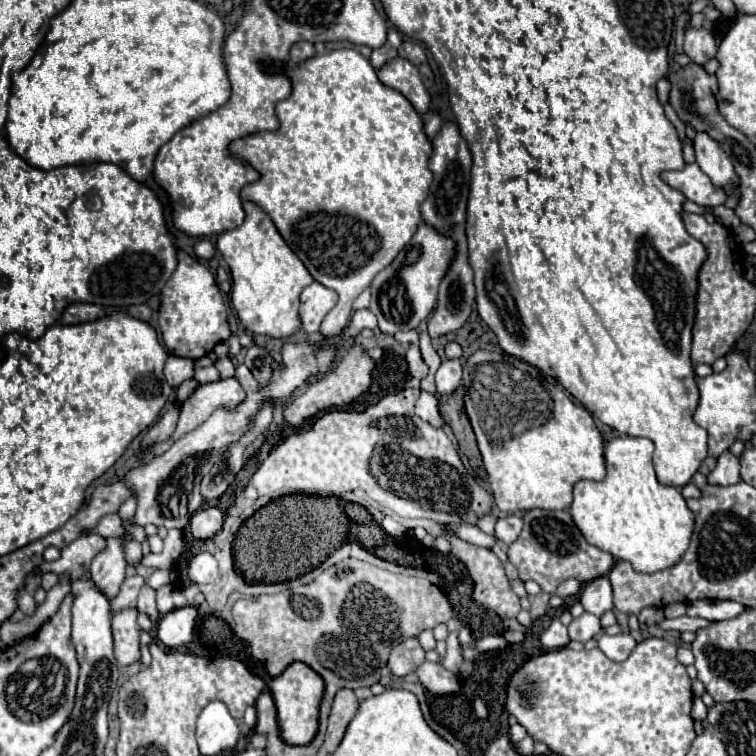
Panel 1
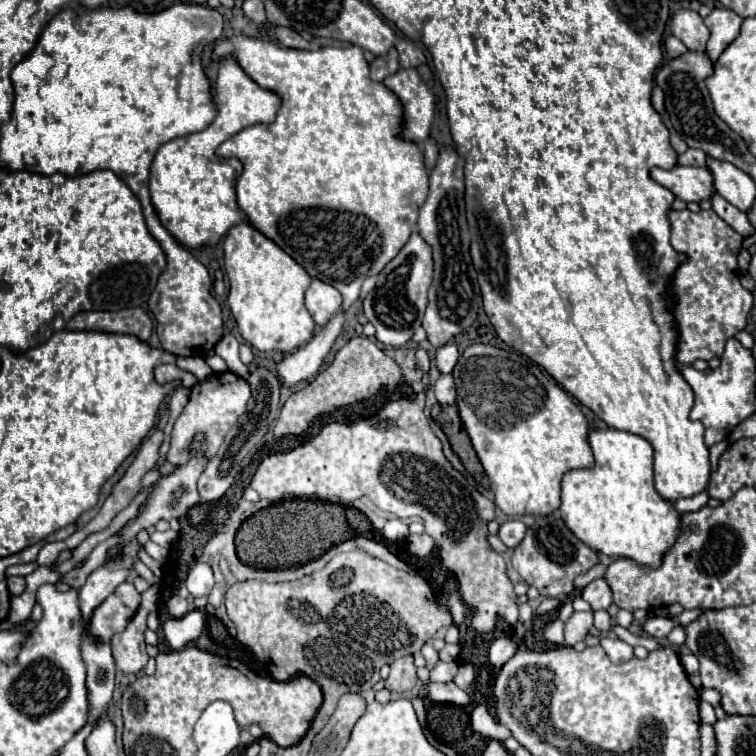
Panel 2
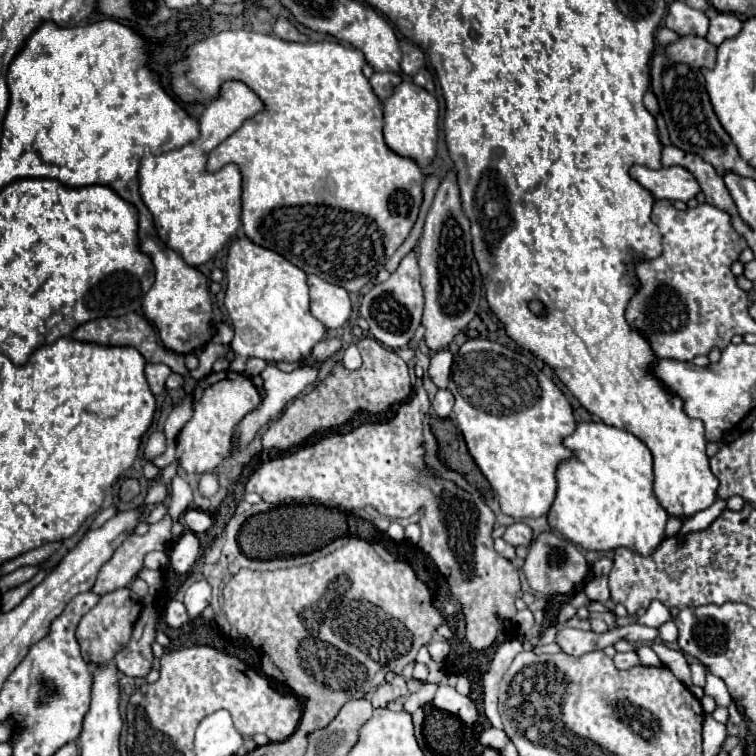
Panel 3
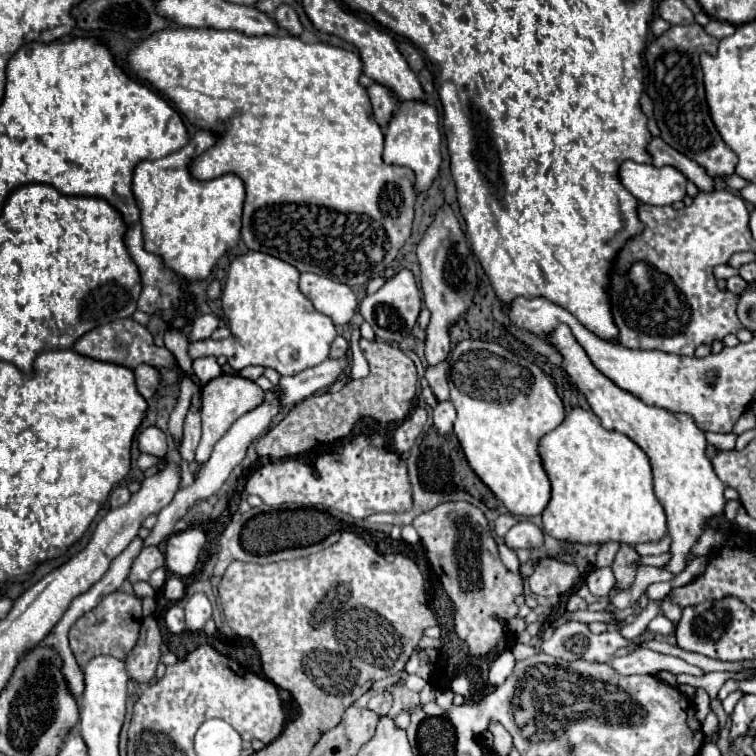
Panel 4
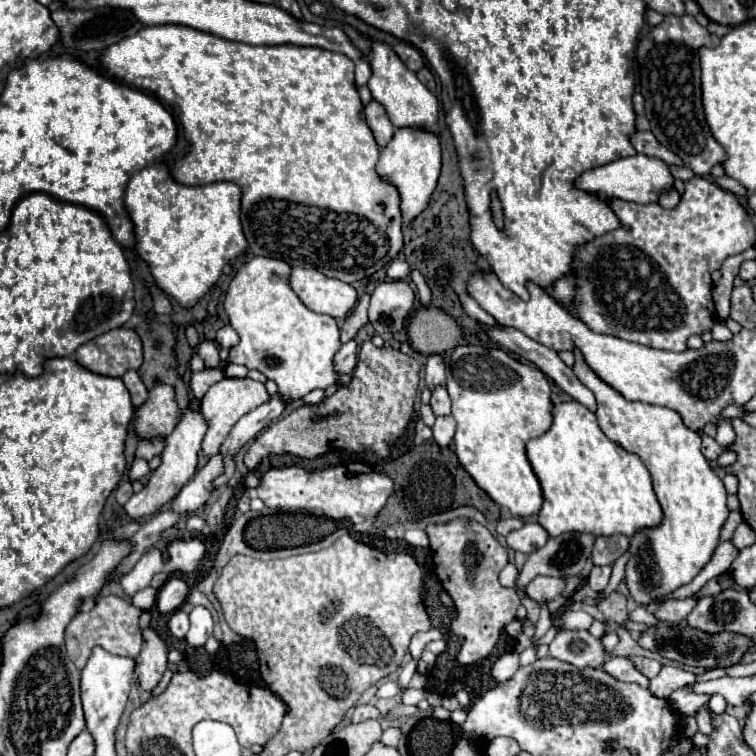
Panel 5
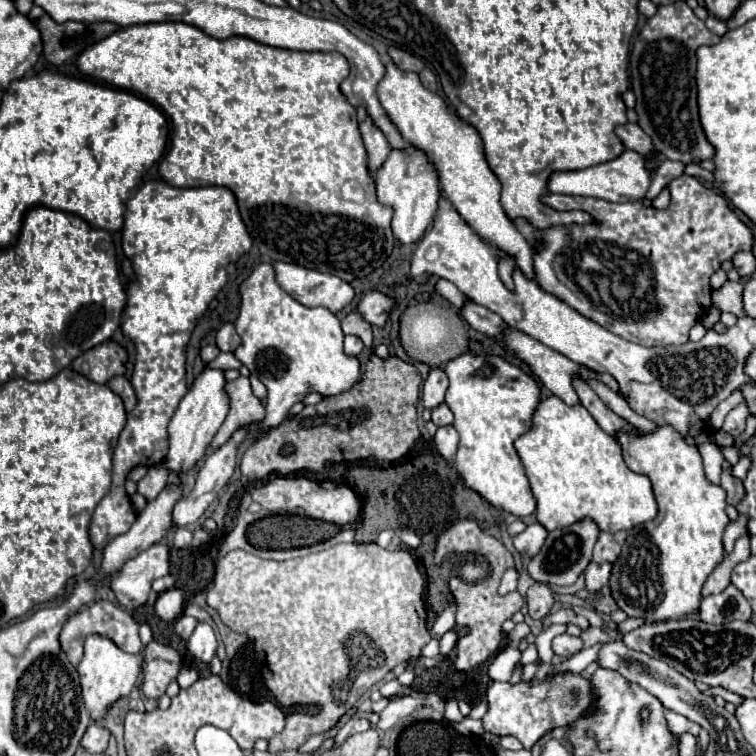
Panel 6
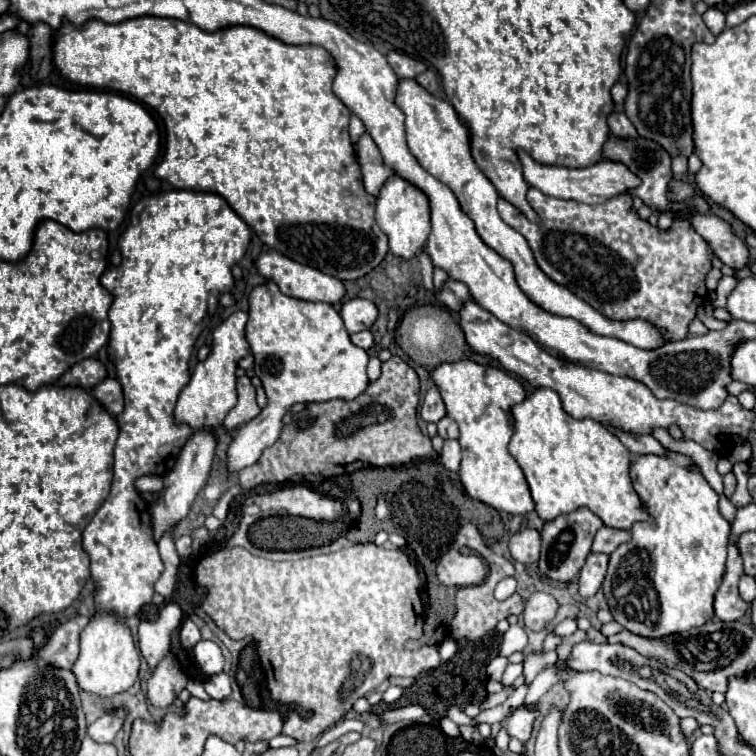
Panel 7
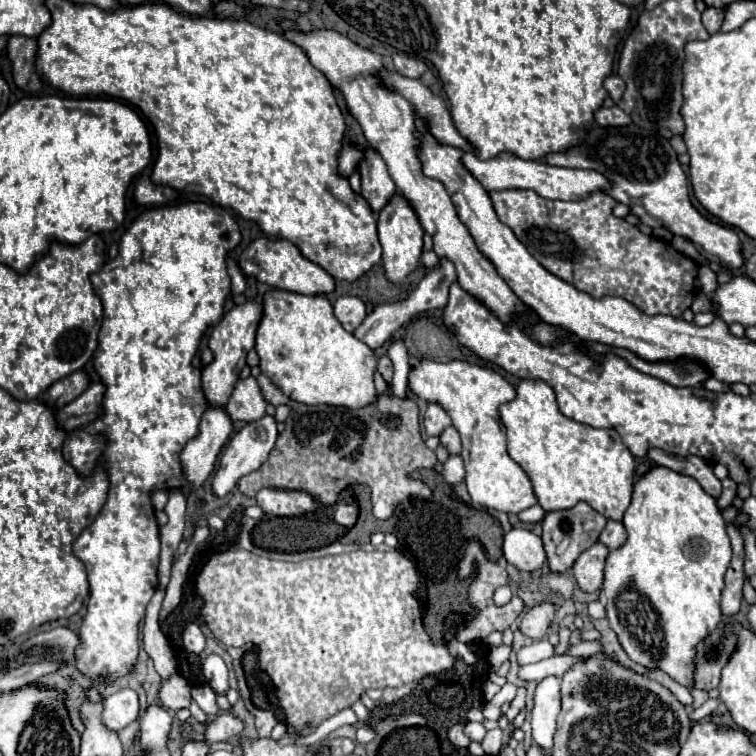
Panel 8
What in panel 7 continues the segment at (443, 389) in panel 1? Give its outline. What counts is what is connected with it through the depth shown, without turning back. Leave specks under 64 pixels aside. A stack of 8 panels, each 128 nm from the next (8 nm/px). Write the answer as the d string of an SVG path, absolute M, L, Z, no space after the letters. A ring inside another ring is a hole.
M448 440L444 442L444 448L442 448L442 466L450 472L458 472L460 470L460 460L462 460L462 452L460 452L460 444L458 440Z

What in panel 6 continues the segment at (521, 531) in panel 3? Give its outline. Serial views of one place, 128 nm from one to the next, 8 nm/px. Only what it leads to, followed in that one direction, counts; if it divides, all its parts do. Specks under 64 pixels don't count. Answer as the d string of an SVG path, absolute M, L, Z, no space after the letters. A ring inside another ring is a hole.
M538 522L536 524L530 524L522 534L514 536L514 548L522 554L522 556L536 556L546 540L548 532L544 530L544 526L540 526Z

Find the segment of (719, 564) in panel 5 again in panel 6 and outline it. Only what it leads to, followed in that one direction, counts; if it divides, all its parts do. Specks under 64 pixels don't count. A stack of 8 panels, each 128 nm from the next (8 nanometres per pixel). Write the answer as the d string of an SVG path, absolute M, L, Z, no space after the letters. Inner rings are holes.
M740 514L738 520L734 520L734 522L728 524L728 528L726 528L726 532L724 532L724 550L726 550L726 554L732 552L734 542L736 542L740 536L746 536L746 534L748 534L748 520L750 520L750 518L748 518L746 514Z

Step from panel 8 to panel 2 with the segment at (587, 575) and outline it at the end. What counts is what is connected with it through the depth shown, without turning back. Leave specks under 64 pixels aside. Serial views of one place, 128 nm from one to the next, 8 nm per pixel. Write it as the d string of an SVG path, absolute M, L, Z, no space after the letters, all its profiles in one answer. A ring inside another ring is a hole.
M598 578L582 590L582 598L590 602L594 610L606 610L612 604L612 590L604 578Z

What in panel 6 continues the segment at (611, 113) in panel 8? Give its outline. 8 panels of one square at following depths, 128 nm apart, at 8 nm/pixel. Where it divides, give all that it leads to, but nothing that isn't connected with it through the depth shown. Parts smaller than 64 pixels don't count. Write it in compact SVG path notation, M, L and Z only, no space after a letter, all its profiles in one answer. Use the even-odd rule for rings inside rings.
M626 122L622 126L616 126L616 136L628 150L634 150L642 156L652 154L652 140L648 138L648 134L644 134L644 130L640 130L638 124Z

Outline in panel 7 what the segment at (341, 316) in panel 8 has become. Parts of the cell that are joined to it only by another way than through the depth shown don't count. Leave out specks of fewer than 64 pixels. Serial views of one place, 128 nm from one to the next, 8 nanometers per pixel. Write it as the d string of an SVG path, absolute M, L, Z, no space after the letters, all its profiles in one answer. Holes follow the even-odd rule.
M354 298L354 300L348 300L348 302L342 304L340 316L342 316L344 324L346 324L346 330L350 334L354 334L354 332L372 328L372 324L378 318L378 310L370 300Z

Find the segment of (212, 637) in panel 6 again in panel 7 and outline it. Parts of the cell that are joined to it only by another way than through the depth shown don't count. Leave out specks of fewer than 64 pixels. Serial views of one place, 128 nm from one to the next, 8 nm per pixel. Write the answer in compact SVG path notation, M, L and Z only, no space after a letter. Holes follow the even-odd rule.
M200 640L192 652L196 656L198 666L202 668L202 672L206 676L214 676L224 670L224 656L222 656L222 650L218 644L214 644L210 640Z

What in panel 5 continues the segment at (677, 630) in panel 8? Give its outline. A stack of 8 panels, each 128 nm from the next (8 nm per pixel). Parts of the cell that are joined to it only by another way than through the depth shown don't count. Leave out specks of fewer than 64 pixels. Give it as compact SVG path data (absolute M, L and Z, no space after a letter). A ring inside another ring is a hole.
M574 350L574 356L574 374L596 396L598 426L612 442L626 452L636 454L652 474L654 492L664 516L658 526L642 528L630 538L630 558L626 562L624 584L628 596L638 606L646 606L654 600L662 602L680 586L690 584L712 558L720 542L720 530L728 518L724 484L700 450L700 434L688 430L674 410L624 400L620 392L602 382L586 366L578 350Z

